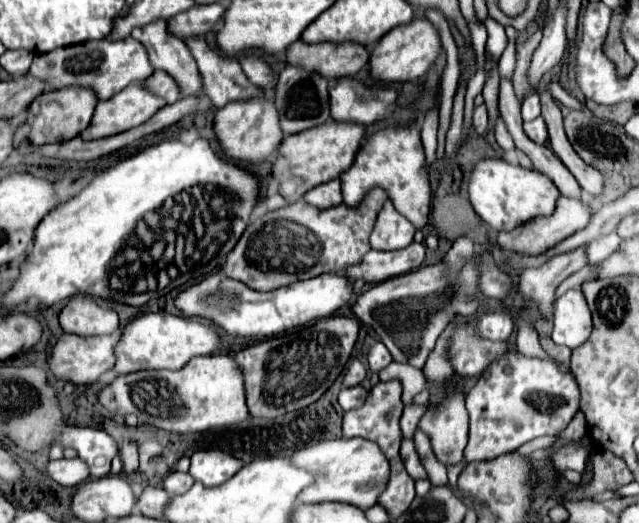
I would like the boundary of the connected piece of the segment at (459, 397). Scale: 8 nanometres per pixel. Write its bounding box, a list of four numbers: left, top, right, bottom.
[417,392,469,464]

